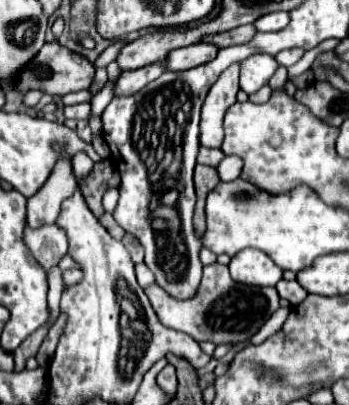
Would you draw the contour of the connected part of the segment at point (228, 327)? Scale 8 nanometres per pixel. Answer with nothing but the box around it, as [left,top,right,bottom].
[145,264,279,344]

